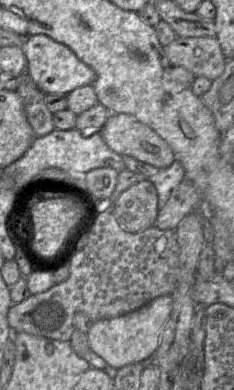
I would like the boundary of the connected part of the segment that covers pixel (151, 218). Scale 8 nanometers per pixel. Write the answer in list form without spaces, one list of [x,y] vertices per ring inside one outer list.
[[[139,180],[113,201],[115,218],[122,230],[139,233],[154,226],[158,215],[158,194],[154,184]]]

